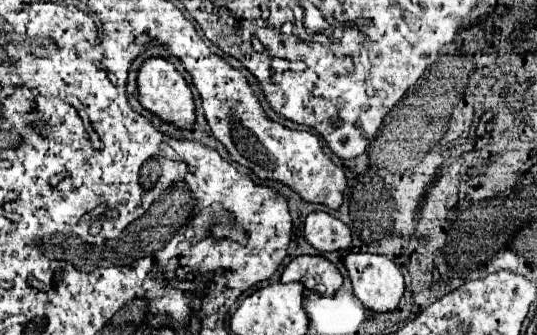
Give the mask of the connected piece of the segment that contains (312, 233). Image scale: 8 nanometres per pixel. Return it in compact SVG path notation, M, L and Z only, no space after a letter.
M313 211L305 219L305 239L319 251L339 251L351 245L351 231L337 217Z

